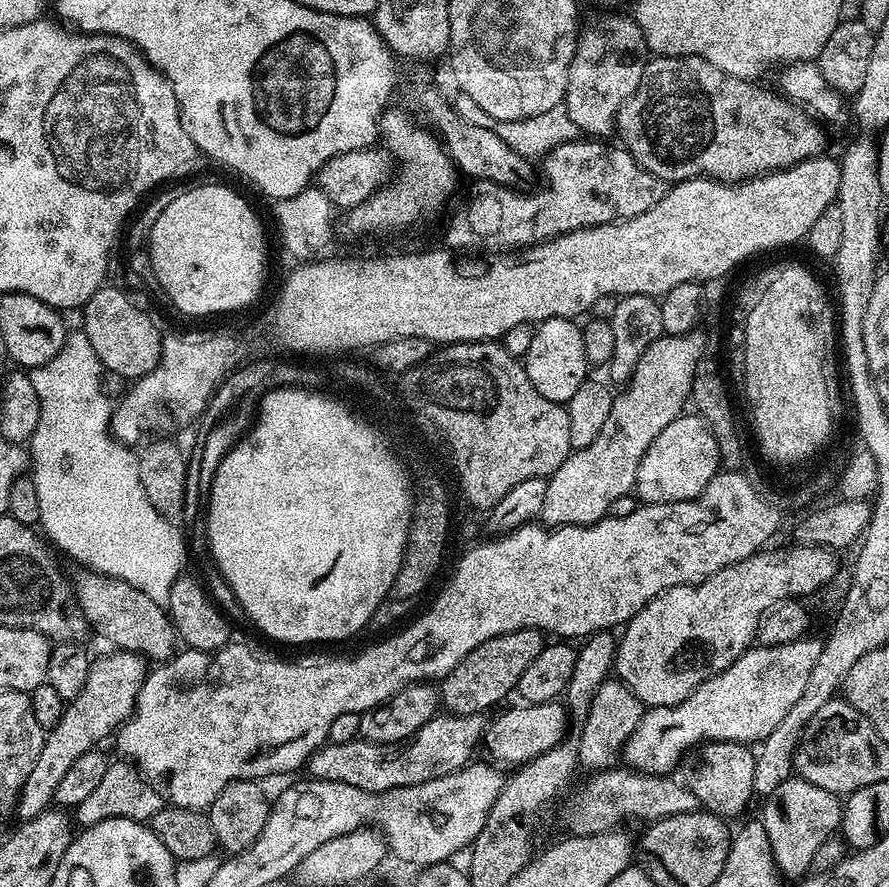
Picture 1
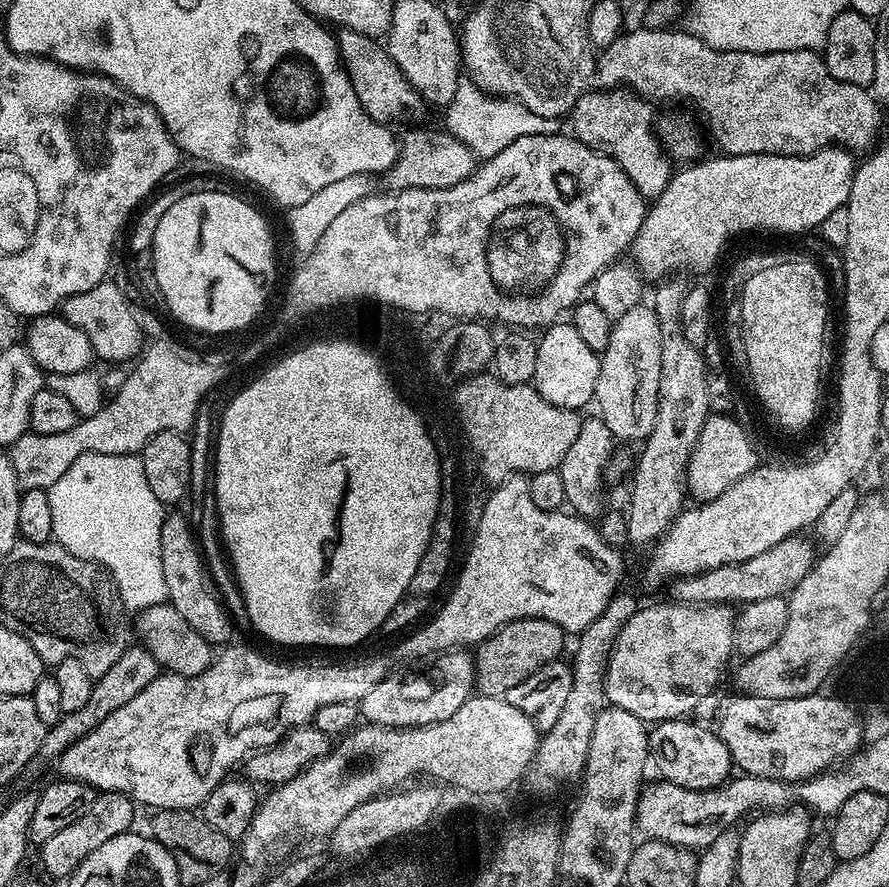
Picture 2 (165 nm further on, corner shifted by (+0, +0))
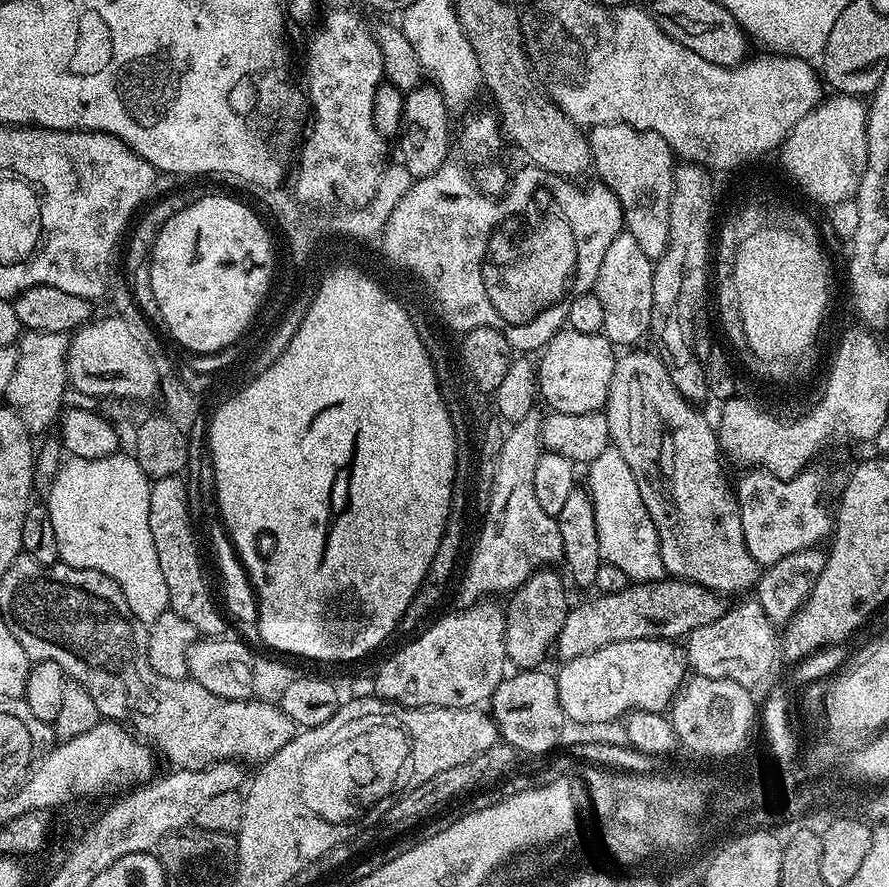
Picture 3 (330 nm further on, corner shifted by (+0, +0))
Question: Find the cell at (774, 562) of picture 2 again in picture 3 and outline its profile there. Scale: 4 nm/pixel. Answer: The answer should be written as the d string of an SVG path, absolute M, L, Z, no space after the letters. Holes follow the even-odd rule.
M675 578L653 580L652 583L632 582L627 588L617 592L605 592L593 595L593 597L593 600L588 600L585 604L578 605L577 608L576 605L569 607L568 617L554 645L554 656L556 652L557 661L573 660L579 656L590 654L594 650L602 650L602 646L610 646L614 642L645 638L659 638L676 642L681 638L687 638L691 632L698 630L698 626L710 626L710 622L714 622L714 618L722 618L722 614L727 612L730 607L729 601L724 601L727 599L721 593L704 588L690 580Z

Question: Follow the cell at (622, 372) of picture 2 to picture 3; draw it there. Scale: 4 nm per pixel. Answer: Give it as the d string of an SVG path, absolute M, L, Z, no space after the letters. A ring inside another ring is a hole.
M628 350L628 352L619 357L614 370L614 378L610 382L610 394L606 405L606 415L608 425L610 426L610 434L612 435L611 443L620 451L622 458L626 458L626 462L630 466L631 472L634 474L634 482L638 482L638 491L642 493L642 502L646 502L646 510L650 510L650 518L654 522L654 530L658 530L658 542L660 543L660 553L662 554L662 562L665 571L675 579L690 580L696 584L702 585L714 592L721 594L729 594L728 592L748 591L755 587L755 583L759 580L760 566L756 563L756 559L750 554L750 550L746 550L746 542L742 534L742 518L740 517L740 507L736 501L736 494L733 485L728 484L728 480L724 477L724 468L720 465L722 461L722 453L720 451L720 441L718 439L717 429L699 412L697 405L693 401L685 398L678 390L678 386L674 384L670 378L670 374L666 370L663 359L659 355L651 356L648 352L636 352L640 350Z

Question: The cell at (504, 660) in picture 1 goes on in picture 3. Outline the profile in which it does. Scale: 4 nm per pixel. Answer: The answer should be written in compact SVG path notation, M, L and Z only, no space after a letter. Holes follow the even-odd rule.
M537 570L529 576L527 582L522 587L517 588L511 593L509 604L506 604L504 613L504 621L506 622L506 630L504 631L504 645L506 646L506 654L508 655L507 663L515 666L520 670L536 670L541 667L540 664L544 660L544 655L549 655L550 649L555 645L558 634L562 630L562 626L568 617L570 601L564 593L564 584L560 581L560 576L556 570Z

